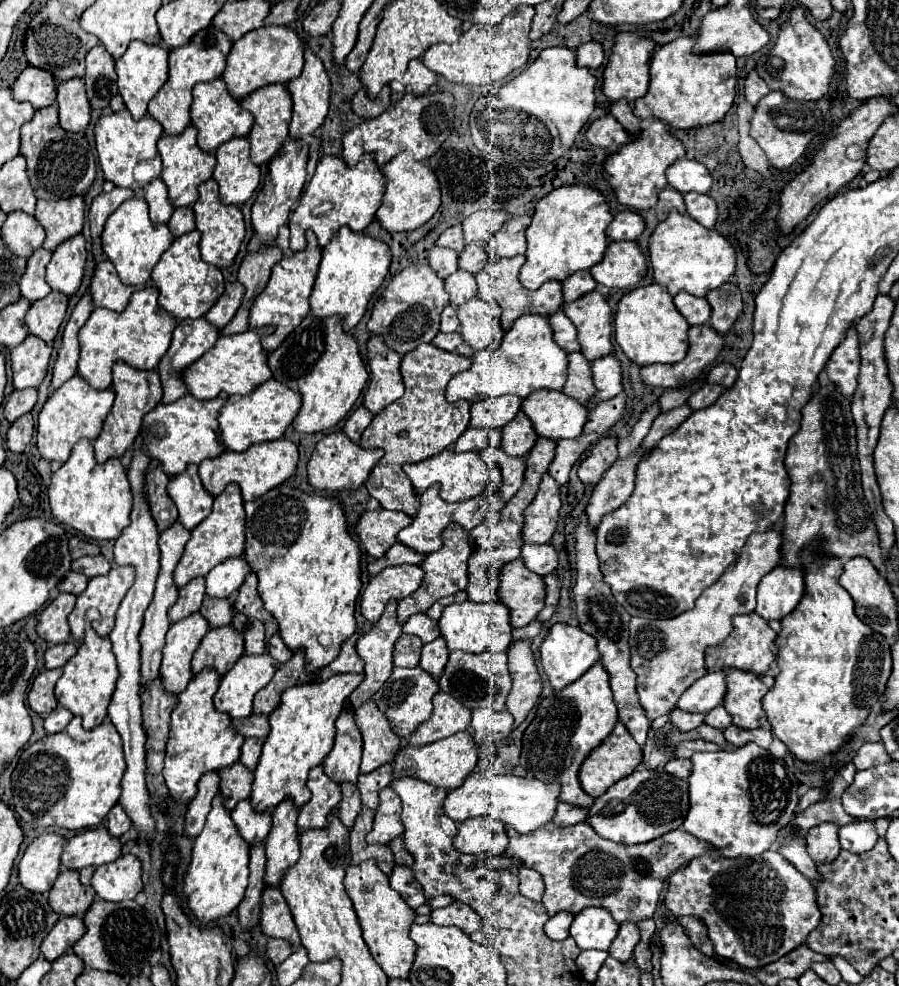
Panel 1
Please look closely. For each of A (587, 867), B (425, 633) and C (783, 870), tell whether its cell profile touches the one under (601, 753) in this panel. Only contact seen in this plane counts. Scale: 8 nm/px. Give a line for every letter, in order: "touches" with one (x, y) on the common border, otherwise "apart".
A: apart
B: apart
C: apart

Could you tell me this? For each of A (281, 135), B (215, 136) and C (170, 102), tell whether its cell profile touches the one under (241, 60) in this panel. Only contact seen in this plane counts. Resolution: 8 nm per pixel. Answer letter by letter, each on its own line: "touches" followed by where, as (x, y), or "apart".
A: touches (263, 86)
B: touches (228, 89)
C: touches (226, 59)

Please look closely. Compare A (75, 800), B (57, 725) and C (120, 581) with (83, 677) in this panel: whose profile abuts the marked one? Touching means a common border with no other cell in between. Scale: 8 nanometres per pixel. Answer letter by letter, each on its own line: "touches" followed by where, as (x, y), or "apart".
A: touches (86, 727)
B: touches (67, 709)
C: touches (93, 630)

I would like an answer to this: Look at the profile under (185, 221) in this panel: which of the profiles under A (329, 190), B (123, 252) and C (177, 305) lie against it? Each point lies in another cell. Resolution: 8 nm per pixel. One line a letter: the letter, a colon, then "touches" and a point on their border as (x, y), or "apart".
A: apart
B: touches (170, 231)
C: touches (186, 233)

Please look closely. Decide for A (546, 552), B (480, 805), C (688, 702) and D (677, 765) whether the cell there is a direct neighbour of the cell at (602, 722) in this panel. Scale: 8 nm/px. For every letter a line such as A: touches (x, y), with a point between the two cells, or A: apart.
A: apart
B: touches (559, 792)
C: apart
D: apart

